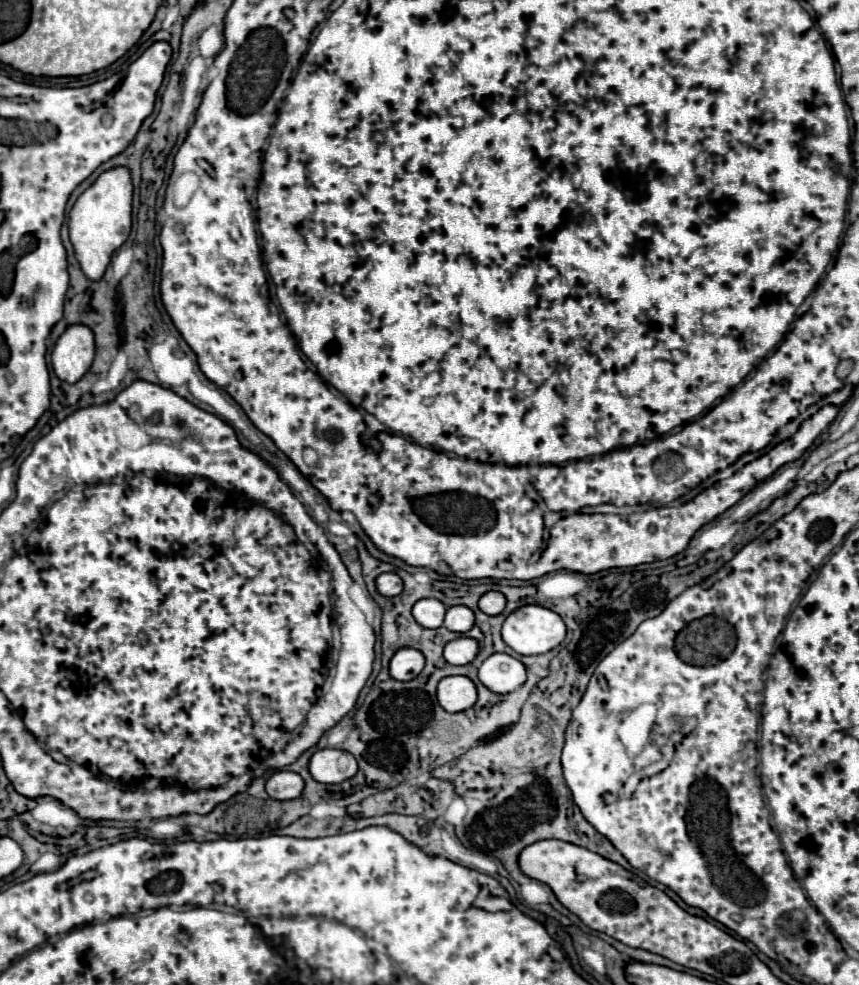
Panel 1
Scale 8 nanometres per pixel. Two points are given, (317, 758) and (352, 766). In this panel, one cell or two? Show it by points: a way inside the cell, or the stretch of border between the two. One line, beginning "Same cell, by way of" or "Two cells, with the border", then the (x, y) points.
Same cell, by way of (341, 775)

